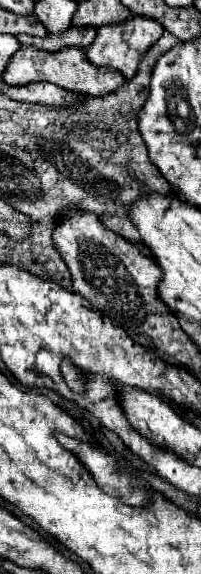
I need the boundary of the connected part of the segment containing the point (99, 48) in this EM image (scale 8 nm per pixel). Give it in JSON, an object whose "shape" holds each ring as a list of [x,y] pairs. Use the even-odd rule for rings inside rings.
{"shape":[[[132,16],[126,22],[120,22],[118,26],[102,26],[102,30],[98,30],[98,34],[96,34],[94,46],[90,46],[90,50],[86,50],[86,56],[94,66],[114,68],[128,80],[138,72],[138,66],[140,66],[144,54],[150,50],[152,44],[158,42],[162,32],[164,32],[164,28],[160,22],[154,22],[152,18]]]}

